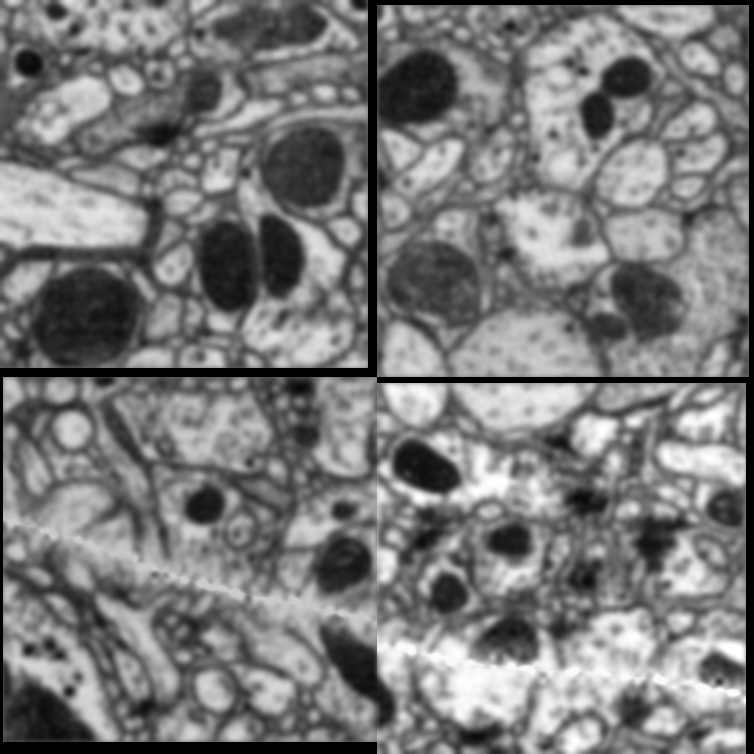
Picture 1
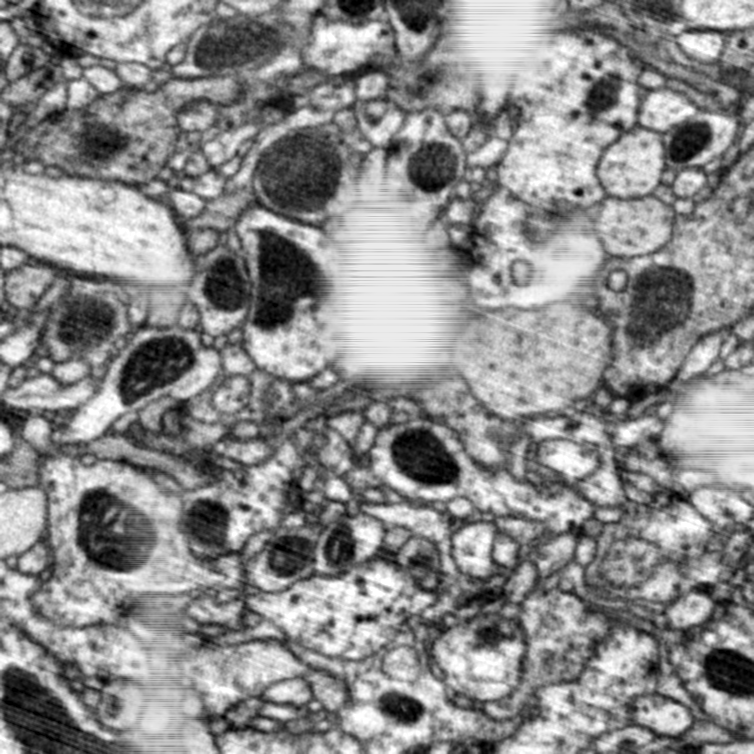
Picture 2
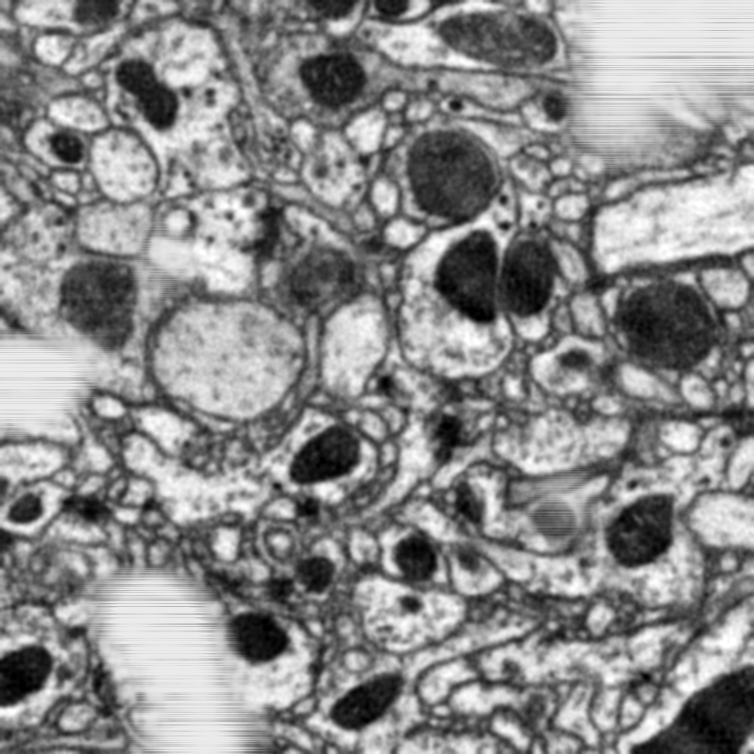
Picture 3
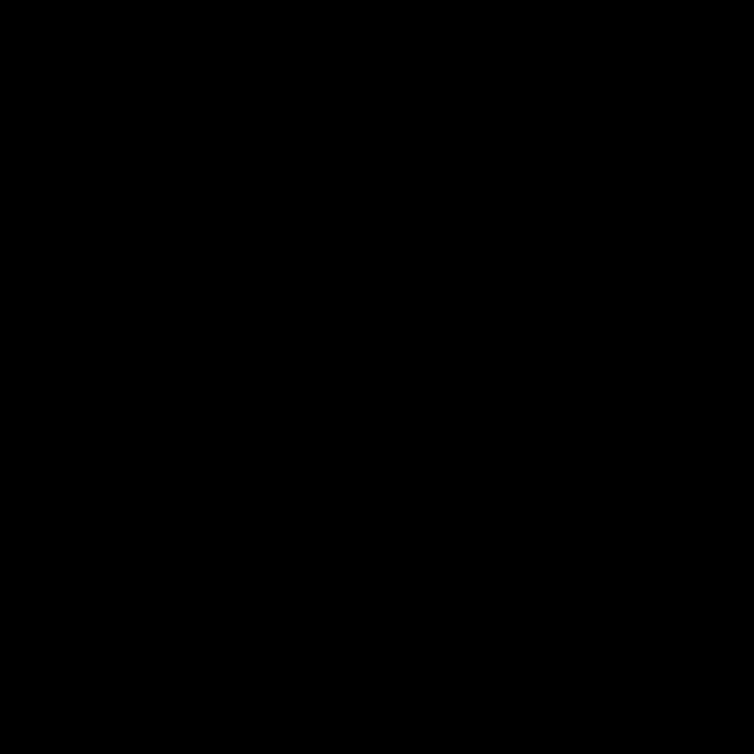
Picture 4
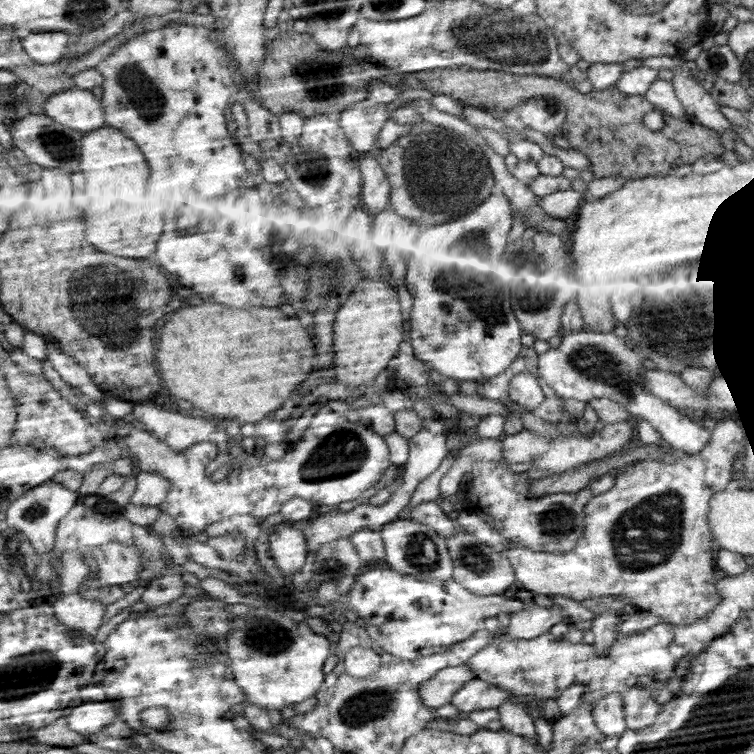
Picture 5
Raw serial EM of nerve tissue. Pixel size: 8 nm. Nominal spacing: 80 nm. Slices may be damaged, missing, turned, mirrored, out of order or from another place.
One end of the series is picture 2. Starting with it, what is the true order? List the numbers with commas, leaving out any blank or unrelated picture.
2, 5, 3, 1

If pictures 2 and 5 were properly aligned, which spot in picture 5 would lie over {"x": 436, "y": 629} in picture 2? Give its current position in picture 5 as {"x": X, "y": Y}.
{"x": 325, "y": 630}

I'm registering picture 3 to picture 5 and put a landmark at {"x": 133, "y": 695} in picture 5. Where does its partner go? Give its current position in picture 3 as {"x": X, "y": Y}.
{"x": 125, "y": 694}

